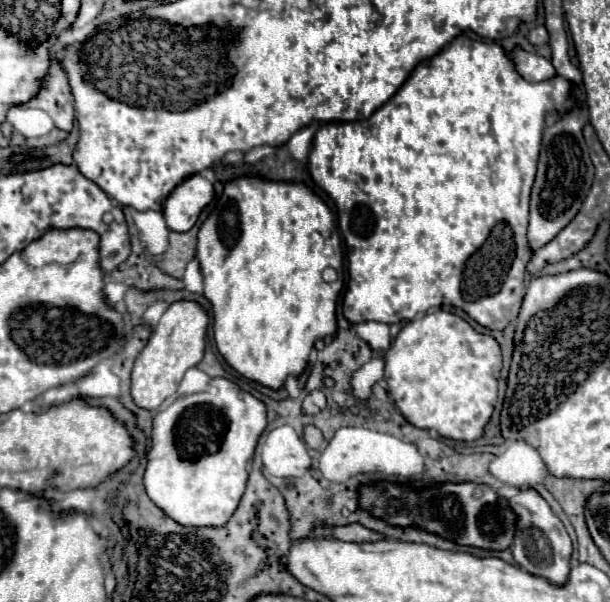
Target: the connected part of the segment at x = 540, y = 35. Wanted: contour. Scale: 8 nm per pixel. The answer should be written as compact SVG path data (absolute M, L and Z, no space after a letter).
M533 27L533 29L527 33L527 41L533 43L533 45L547 45L547 41L549 41L547 29L545 29L545 27Z

